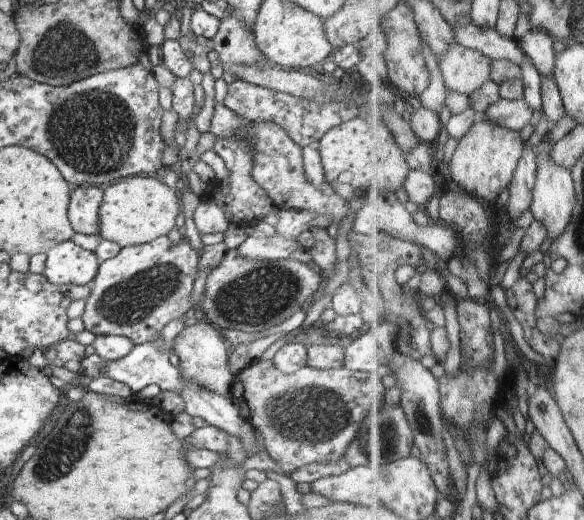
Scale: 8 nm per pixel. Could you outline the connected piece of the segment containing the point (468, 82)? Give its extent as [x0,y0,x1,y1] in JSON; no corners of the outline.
[443,43,494,95]

